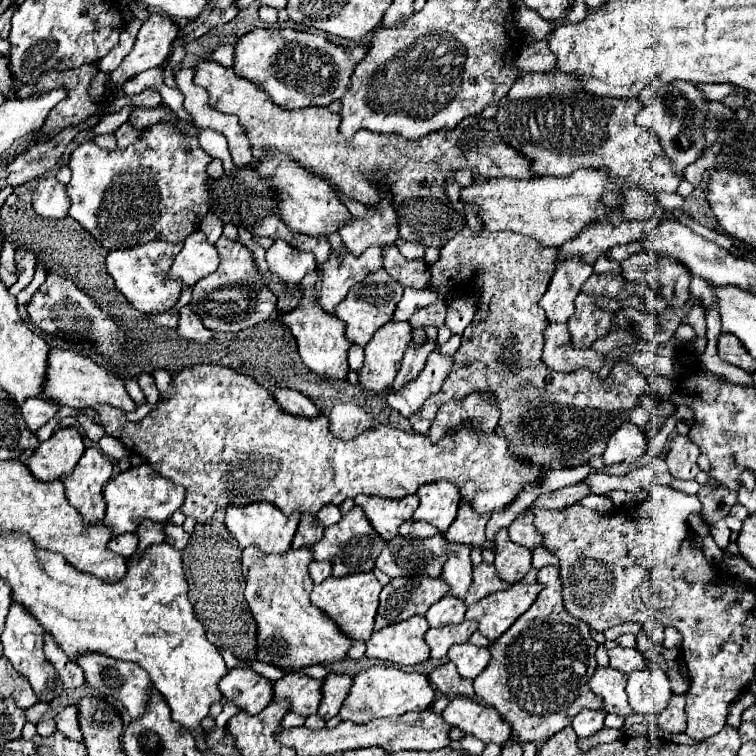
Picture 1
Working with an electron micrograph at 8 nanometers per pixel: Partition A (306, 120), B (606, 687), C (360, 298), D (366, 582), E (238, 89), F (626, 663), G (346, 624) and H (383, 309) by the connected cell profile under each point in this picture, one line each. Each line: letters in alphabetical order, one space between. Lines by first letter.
A E
B
C H
D G
F

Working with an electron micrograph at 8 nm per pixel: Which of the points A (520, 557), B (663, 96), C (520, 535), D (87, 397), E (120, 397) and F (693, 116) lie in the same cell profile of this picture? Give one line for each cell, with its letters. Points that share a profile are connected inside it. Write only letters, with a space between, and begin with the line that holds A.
A
B F
C
D E

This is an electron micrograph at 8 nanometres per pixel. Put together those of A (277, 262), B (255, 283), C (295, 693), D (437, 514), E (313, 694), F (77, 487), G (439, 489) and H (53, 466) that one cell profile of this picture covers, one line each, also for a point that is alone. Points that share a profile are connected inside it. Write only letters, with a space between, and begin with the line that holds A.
A
B
C E
D G
F
H

